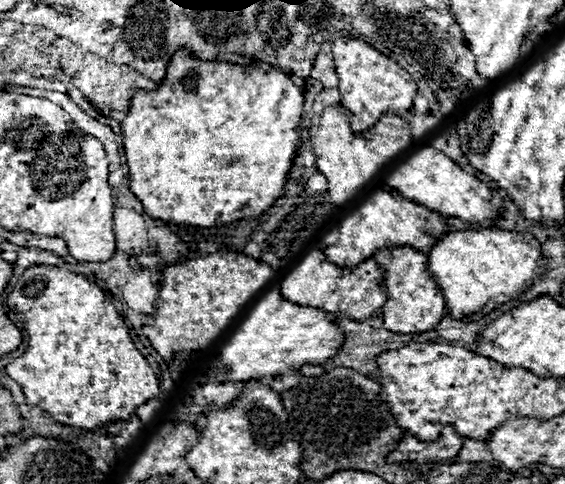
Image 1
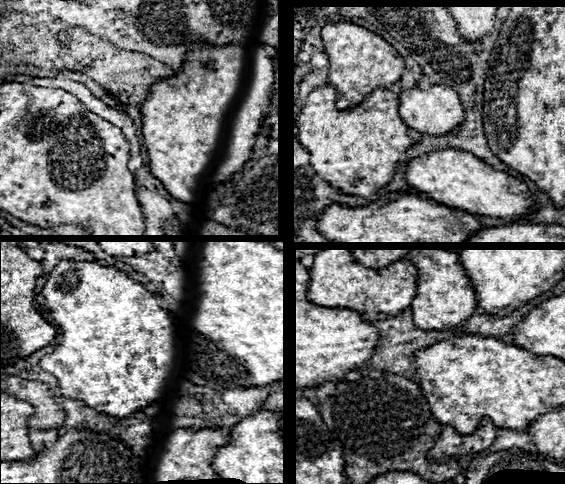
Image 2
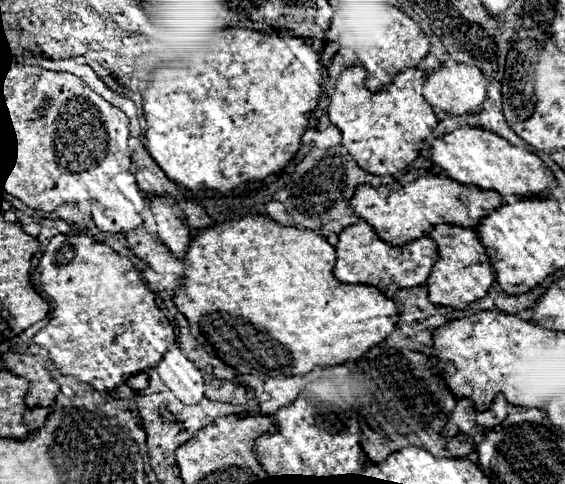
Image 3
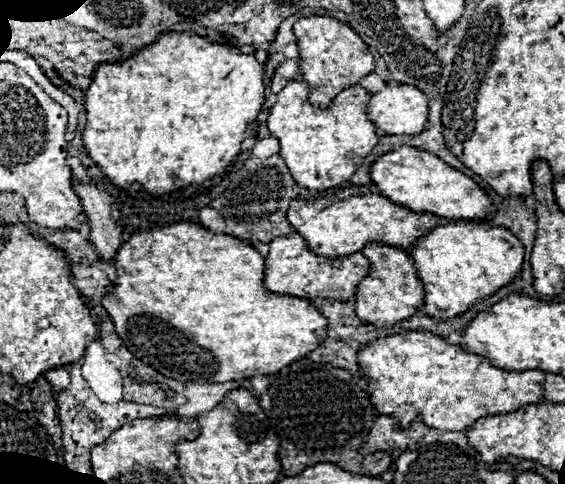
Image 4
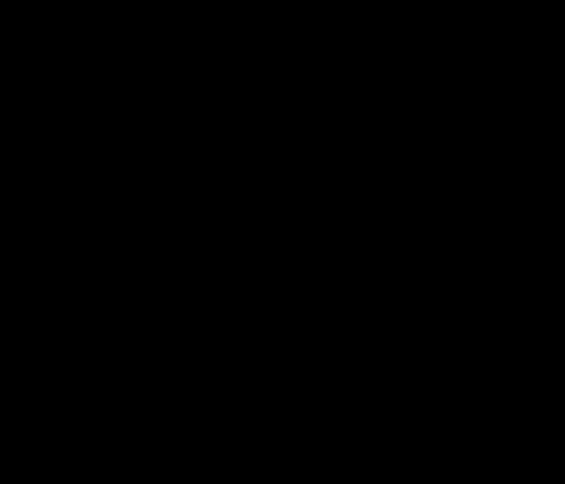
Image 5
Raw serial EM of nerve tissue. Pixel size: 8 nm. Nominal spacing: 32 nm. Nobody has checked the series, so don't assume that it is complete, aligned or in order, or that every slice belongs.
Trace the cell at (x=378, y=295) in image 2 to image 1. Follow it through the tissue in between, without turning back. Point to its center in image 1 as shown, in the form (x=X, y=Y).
(x=309, y=280)

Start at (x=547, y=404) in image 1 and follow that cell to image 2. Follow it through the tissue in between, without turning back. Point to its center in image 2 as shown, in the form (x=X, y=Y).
(x=466, y=378)

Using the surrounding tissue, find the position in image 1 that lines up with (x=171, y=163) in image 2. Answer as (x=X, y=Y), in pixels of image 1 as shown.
(x=148, y=178)

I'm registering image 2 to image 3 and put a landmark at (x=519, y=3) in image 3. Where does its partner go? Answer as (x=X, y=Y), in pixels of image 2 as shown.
(x=495, y=25)

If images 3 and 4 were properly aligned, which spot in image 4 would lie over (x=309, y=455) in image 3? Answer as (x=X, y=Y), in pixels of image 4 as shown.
(x=223, y=462)

